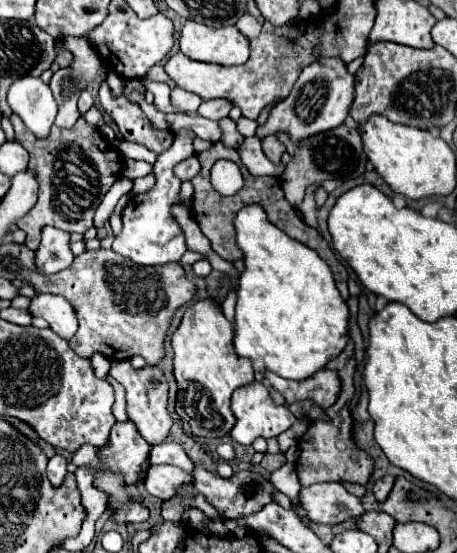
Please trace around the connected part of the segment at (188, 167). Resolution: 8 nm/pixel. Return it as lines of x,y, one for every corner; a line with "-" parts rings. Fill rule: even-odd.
189,157
185,161
181,161
177,167
175,167
175,177
179,177
181,181
187,181
187,179
193,179
193,175
199,171
199,161
197,157

